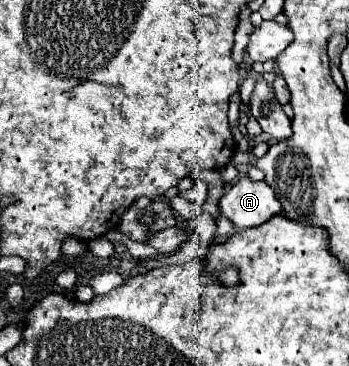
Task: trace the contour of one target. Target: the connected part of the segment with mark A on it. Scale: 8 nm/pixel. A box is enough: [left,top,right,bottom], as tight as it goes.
[218,177,282,231]

